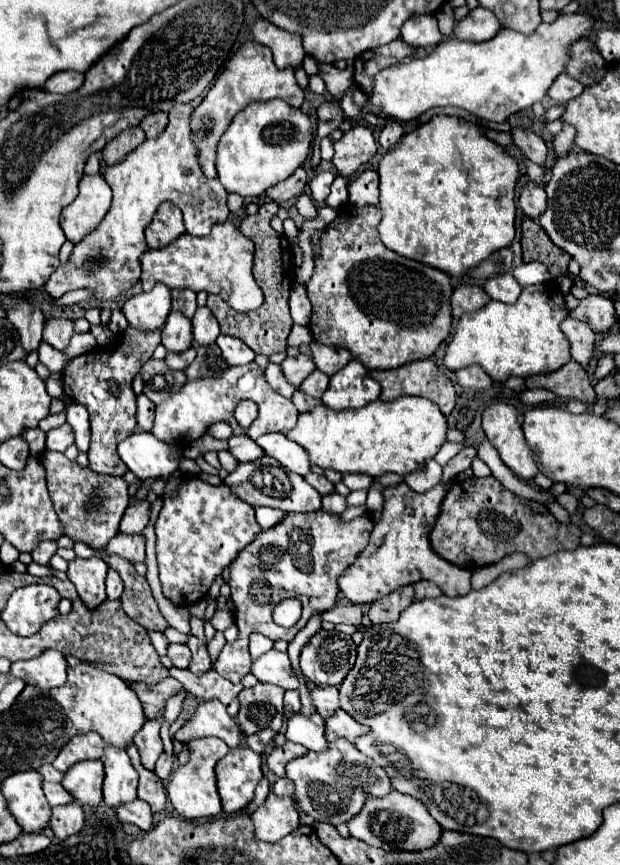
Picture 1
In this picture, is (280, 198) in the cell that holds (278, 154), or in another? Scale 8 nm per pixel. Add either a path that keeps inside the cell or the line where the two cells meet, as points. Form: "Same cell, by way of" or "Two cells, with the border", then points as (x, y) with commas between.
Two cells, with the border (265, 193), (267, 188), (287, 180), (297, 168), (302, 167)

